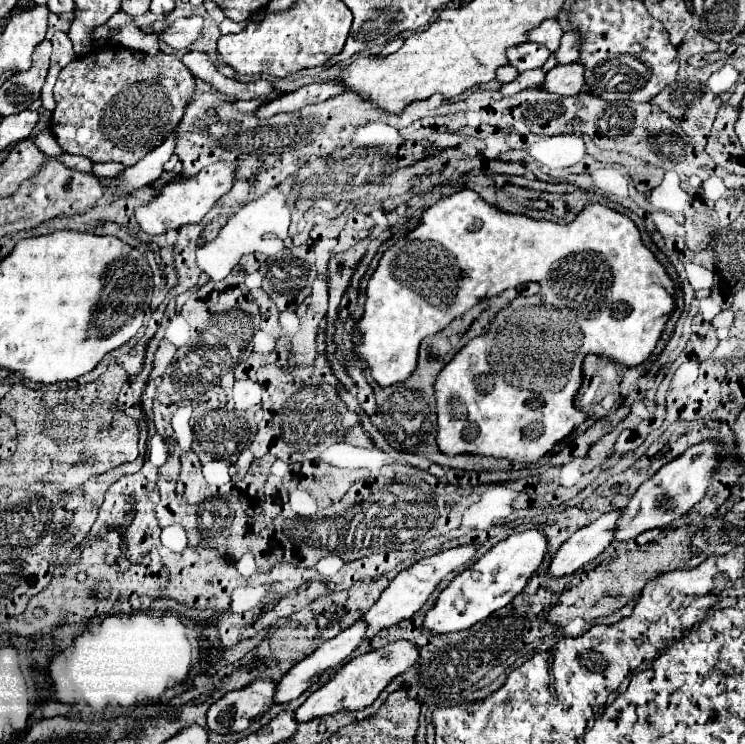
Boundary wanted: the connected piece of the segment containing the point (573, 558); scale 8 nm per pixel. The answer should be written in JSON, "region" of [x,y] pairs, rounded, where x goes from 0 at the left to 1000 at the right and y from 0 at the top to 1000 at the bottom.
{"region":[[[824,683],[813,691],[808,691],[795,704],[784,707],[773,718],[768,718],[749,739],[749,745],[741,750],[736,769],[741,774],[757,774],[779,766],[784,758],[797,753],[803,745],[808,745],[821,728],[830,710],[830,699],[835,694],[832,683]]]}

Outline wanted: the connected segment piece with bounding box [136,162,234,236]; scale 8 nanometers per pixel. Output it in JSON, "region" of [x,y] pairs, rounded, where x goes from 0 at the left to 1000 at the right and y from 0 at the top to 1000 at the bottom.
{"region":[[[293,218],[293,220],[274,226],[266,237],[260,237],[255,242],[234,242],[234,245],[223,247],[204,272],[183,280],[185,304],[196,315],[207,317],[207,315],[223,315],[226,309],[239,309],[247,301],[271,298],[271,293],[290,274],[290,269],[311,253],[311,228],[314,228],[311,220]]]}

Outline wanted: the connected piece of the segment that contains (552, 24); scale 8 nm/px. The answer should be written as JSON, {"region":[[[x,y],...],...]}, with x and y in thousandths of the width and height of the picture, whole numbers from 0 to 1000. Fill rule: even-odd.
{"region":[[[736,24],[730,30],[725,30],[719,38],[714,38],[709,43],[709,56],[722,56],[730,59],[738,70],[744,70],[744,65],[749,65],[749,54],[754,48],[754,38],[744,24]]]}

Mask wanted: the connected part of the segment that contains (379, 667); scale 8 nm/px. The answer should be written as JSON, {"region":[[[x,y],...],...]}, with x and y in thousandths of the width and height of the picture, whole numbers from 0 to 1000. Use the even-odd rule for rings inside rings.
{"region":[[[532,860],[532,863],[518,866],[515,871],[497,874],[494,879],[478,882],[462,898],[456,898],[443,917],[438,917],[430,927],[424,927],[421,933],[413,935],[413,941],[397,954],[400,970],[411,970],[411,968],[419,968],[419,965],[451,960],[451,957],[456,957],[462,952],[467,952],[467,954],[486,954],[489,949],[499,946],[510,935],[510,930],[532,909],[537,909],[540,903],[553,898],[558,892],[561,882],[564,882],[561,868],[548,863],[548,860]]]}

